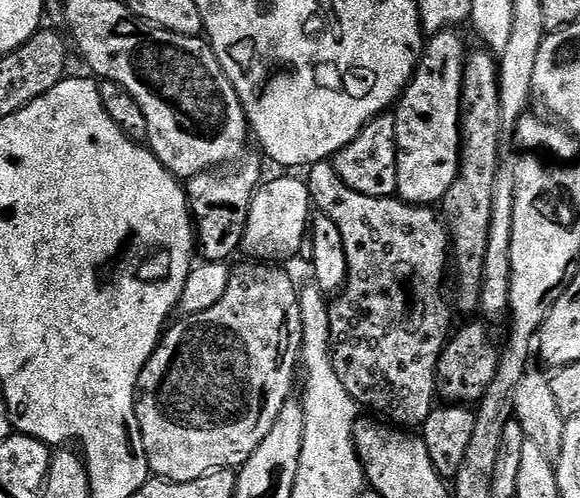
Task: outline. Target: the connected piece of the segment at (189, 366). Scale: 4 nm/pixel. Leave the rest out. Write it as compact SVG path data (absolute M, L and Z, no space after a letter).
M244 260L241 266L231 267L230 284L226 284L226 292L214 308L206 308L201 314L190 314L181 317L181 322L173 321L165 329L159 346L150 356L146 368L140 377L140 389L136 395L136 415L142 432L144 447L148 453L148 469L157 479L170 482L189 482L211 474L214 470L239 468L252 455L254 448L266 440L270 428L274 428L274 420L278 420L278 412L282 412L282 404L293 397L292 381L298 378L300 360L300 333L302 332L302 316L300 315L300 295L298 286L292 283L290 275L276 264Z

